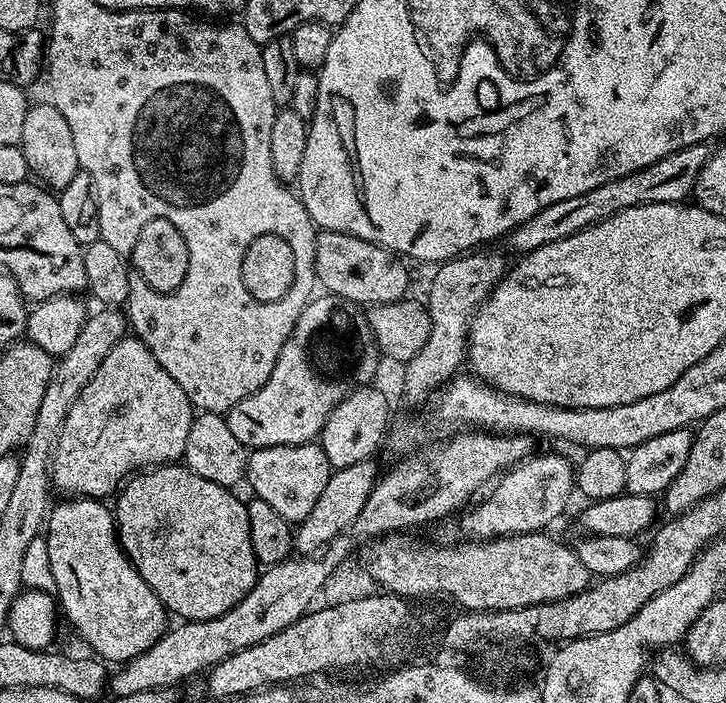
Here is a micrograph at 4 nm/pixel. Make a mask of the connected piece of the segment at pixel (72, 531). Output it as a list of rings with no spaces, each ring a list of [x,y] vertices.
[[[64,498],[46,517],[46,539],[50,550],[50,570],[54,570],[54,596],[59,611],[76,627],[76,632],[93,648],[99,659],[119,666],[138,654],[150,650],[170,624],[163,602],[146,586],[142,574],[128,560],[116,535],[116,518],[107,503],[96,498]]]

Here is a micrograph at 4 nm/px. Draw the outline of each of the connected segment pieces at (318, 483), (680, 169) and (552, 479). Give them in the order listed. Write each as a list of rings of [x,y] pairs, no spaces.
[[[319,443],[266,446],[249,451],[246,484],[252,487],[251,495],[255,499],[267,502],[289,522],[299,522],[310,514],[310,510],[314,510],[314,502],[318,502],[333,471],[330,458],[326,458],[326,450]]]
[[[707,143],[686,146],[674,154],[666,154],[649,168],[626,174],[622,178],[614,178],[614,182],[606,182],[603,186],[594,186],[594,190],[586,190],[586,194],[578,194],[578,198],[565,198],[563,202],[550,202],[546,210],[538,210],[534,218],[522,222],[509,232],[506,237],[508,248],[515,254],[533,252],[538,246],[546,246],[550,242],[558,242],[562,238],[570,238],[570,234],[578,234],[578,230],[586,230],[614,214],[627,208],[643,204],[678,204],[687,201],[693,195],[696,179],[706,166],[710,155]]]
[[[533,454],[527,460],[516,464],[503,473],[487,489],[485,500],[477,499],[467,510],[461,511],[460,520],[461,537],[469,540],[492,540],[496,536],[517,536],[523,532],[543,532],[560,515],[565,515],[567,499],[574,489],[574,464],[564,456],[539,456]]]

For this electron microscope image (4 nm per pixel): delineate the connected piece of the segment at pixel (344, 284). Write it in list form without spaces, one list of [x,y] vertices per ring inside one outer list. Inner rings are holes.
[[[321,231],[316,238],[316,279],[319,287],[325,293],[341,296],[361,306],[389,304],[405,299],[409,295],[407,266],[389,248],[354,234]]]

